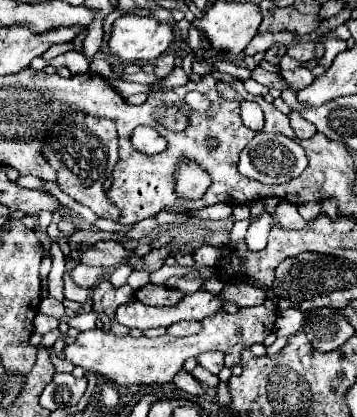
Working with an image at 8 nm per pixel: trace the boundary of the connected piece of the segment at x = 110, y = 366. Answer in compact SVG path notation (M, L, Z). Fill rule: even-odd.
M266 302L254 308L240 308L236 314L218 310L216 314L202 320L202 330L198 334L192 334L186 338L172 338L168 334L158 338L146 338L146 336L132 338L132 336L116 336L112 332L94 328L94 330L80 332L74 342L66 344L64 354L66 354L66 360L70 360L72 364L82 366L84 370L94 370L122 386L166 384L166 382L172 382L174 374L182 368L182 364L188 358L196 358L198 354L208 350L224 352L228 368L240 364L242 350L250 348L256 342L264 342L264 338L274 330L276 314L278 314L278 308L274 306L274 302Z

